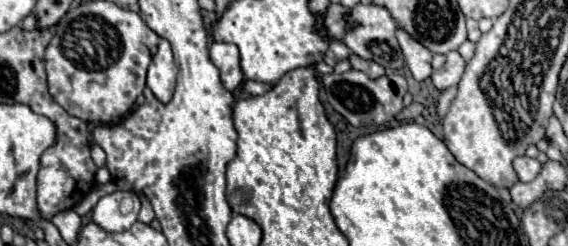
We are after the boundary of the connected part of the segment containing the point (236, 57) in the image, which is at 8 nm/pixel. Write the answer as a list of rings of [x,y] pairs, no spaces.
[[[212,43],[210,59],[220,69],[220,77],[222,77],[224,87],[228,91],[234,91],[240,85],[240,81],[244,79],[238,47],[234,47],[234,43]]]

